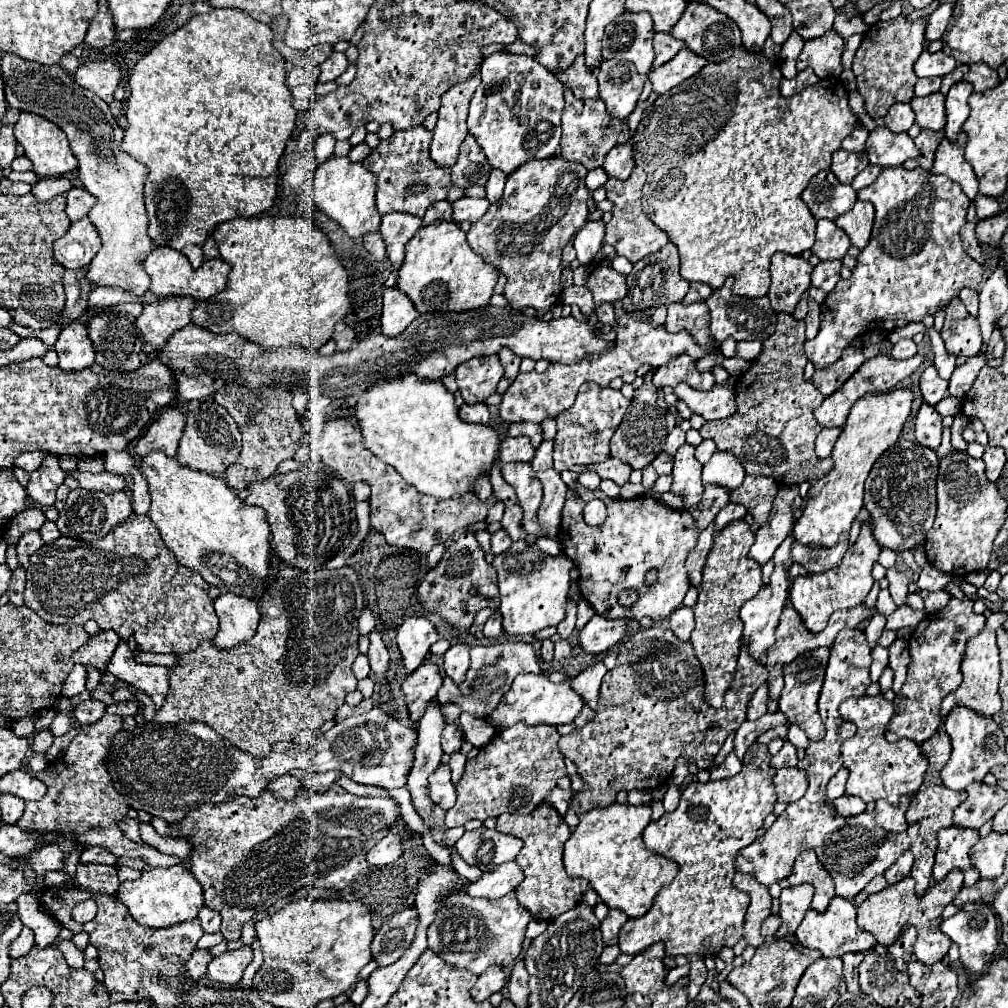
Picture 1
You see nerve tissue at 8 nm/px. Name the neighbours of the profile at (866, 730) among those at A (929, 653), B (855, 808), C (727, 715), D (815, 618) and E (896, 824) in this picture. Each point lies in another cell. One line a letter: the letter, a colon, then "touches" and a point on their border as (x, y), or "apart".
A: touches (901, 738)
B: touches (856, 795)
C: apart
D: apart
E: touches (888, 802)

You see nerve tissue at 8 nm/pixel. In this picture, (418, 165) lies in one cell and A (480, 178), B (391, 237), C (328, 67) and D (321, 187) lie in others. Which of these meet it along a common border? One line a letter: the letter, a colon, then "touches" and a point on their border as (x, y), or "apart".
A: touches (450, 177)
B: touches (403, 211)
C: apart
D: touches (376, 186)

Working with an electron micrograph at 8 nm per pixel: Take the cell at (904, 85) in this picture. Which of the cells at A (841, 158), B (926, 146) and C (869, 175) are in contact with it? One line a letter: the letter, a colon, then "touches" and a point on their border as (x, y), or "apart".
A: apart
B: apart
C: apart

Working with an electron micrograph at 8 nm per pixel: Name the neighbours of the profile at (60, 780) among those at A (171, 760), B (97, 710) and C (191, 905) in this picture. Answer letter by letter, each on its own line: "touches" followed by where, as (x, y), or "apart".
A: touches (108, 771)
B: touches (94, 721)
C: touches (165, 867)

